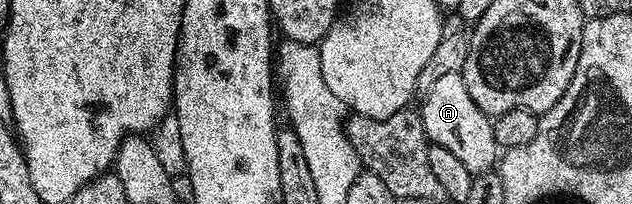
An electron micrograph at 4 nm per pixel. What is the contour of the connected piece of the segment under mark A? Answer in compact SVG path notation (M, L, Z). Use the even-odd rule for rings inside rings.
M446 73L438 77L428 91L423 92L424 104L418 107L424 126L424 134L435 146L450 149L466 169L473 175L493 170L498 163L498 148L494 141L492 119L474 105L474 99L466 89L466 81L461 73Z

